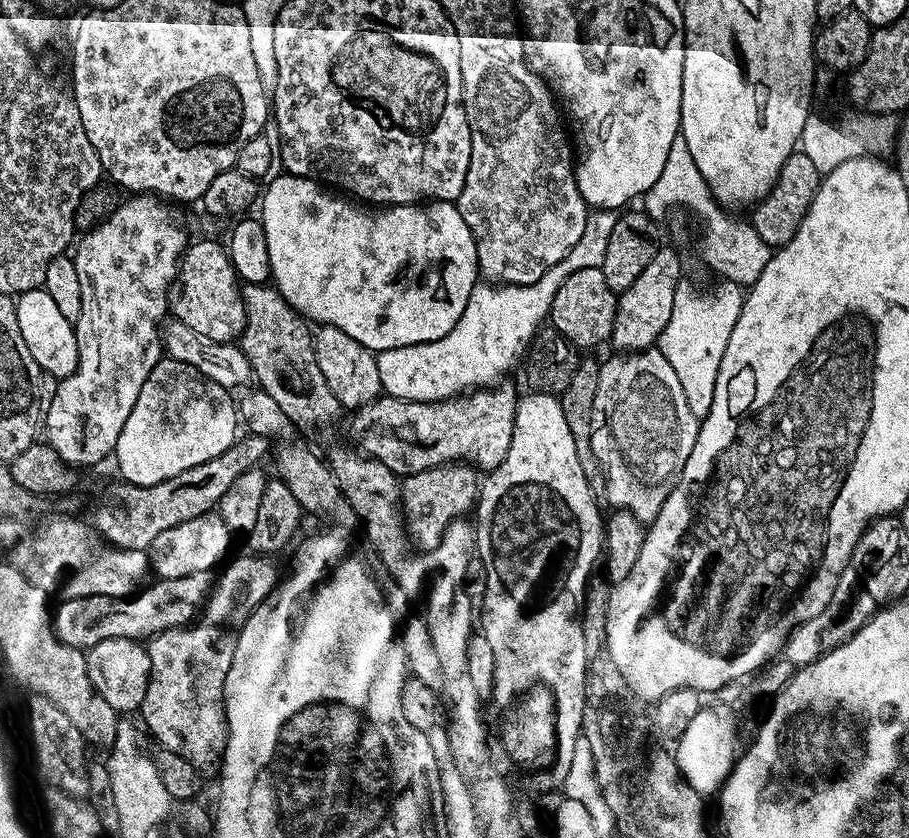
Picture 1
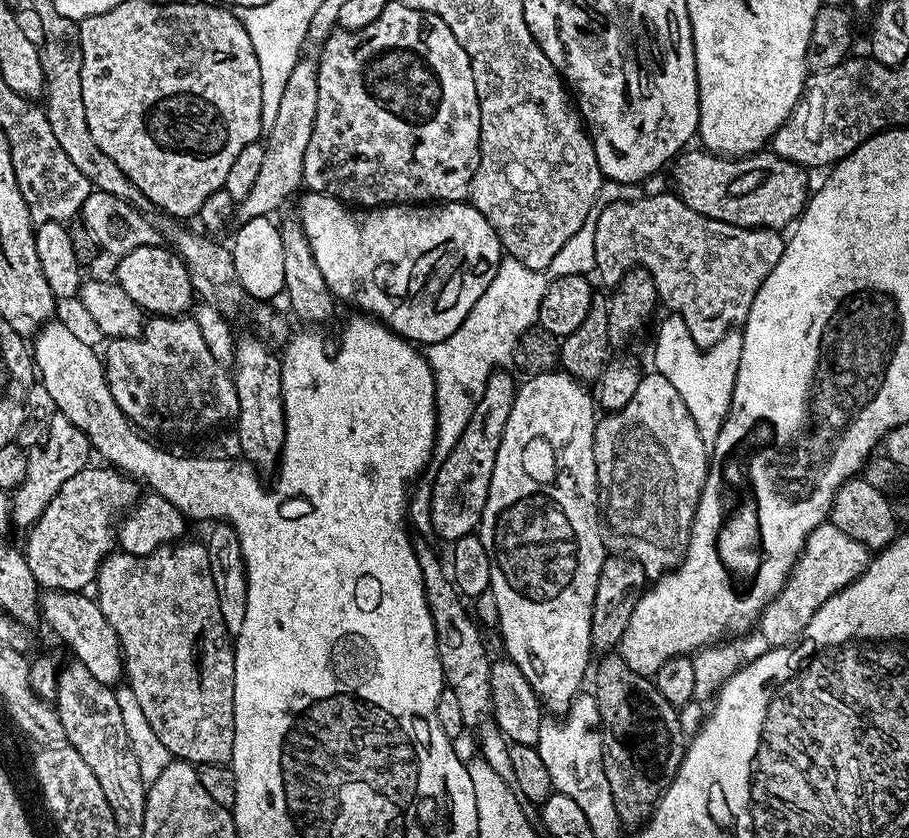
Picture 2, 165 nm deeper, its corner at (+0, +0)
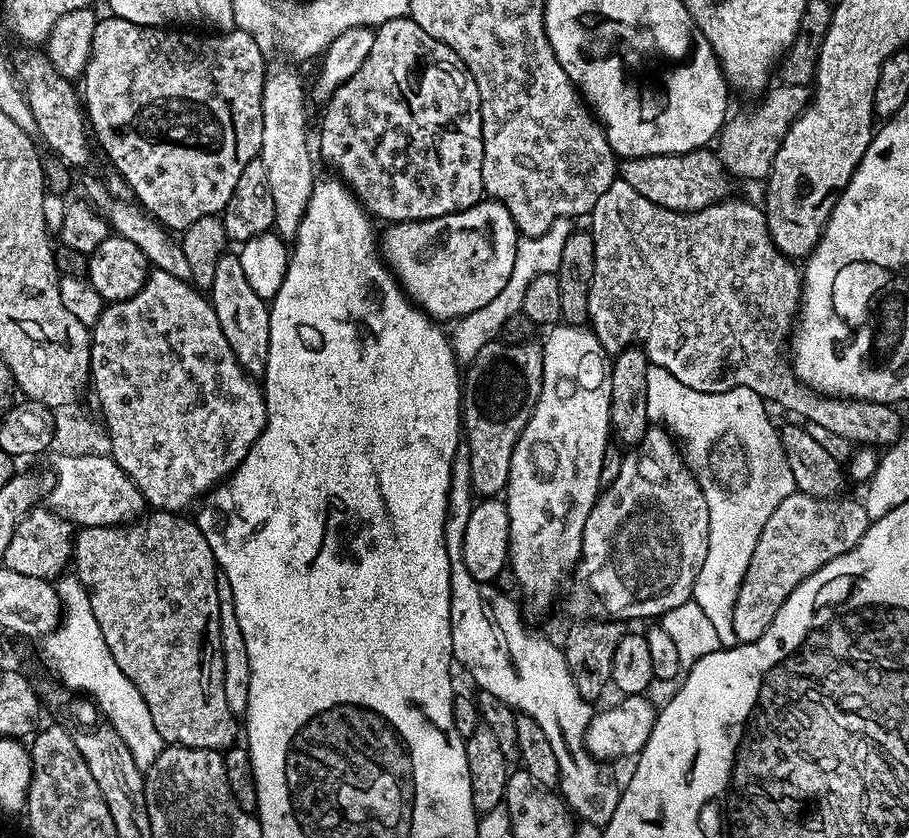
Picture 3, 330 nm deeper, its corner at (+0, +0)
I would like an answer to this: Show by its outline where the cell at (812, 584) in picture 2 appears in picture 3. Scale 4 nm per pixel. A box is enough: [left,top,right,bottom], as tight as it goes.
[734,491,870,644]

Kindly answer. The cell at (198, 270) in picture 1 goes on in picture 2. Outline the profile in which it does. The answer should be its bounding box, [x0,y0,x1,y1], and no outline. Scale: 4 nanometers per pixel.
[115,244,194,318]

